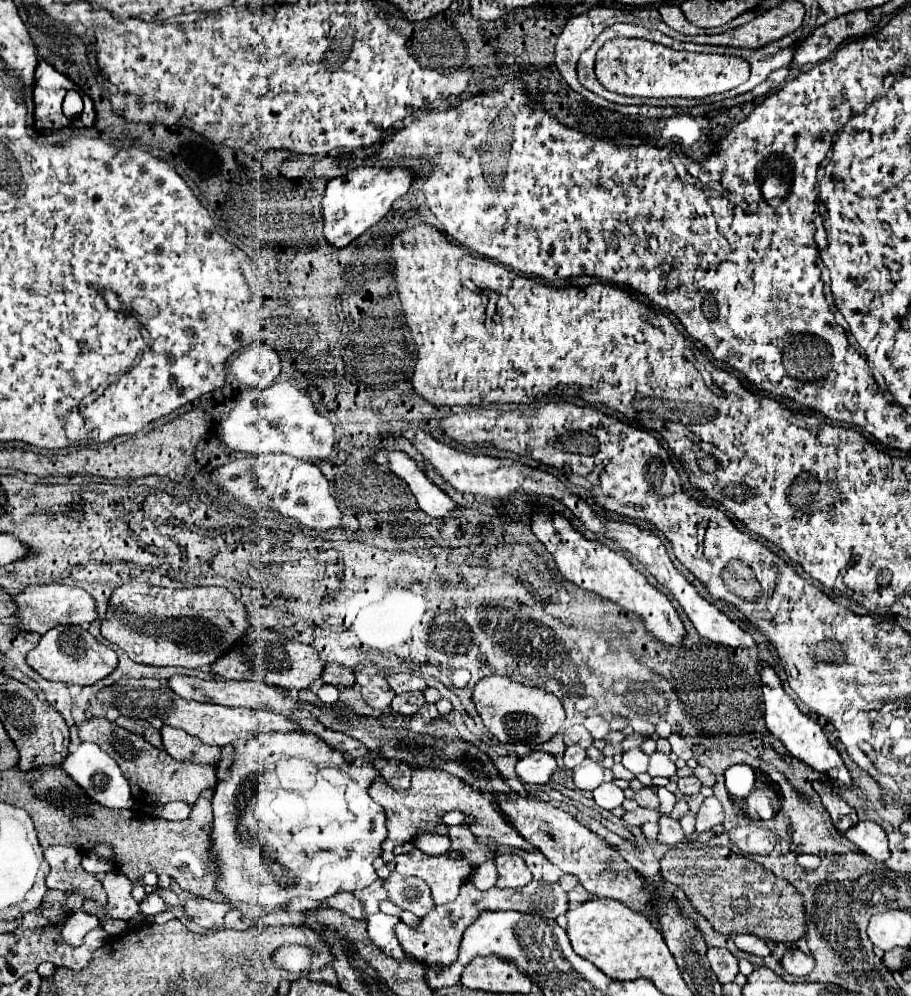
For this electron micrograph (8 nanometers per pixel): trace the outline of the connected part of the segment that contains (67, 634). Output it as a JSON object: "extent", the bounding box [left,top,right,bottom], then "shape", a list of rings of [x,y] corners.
{"extent":[26,626,118,686],"shape":[[[56,626],[48,630],[26,660],[46,680],[60,680],[78,686],[92,686],[112,674],[118,666],[116,652],[98,642],[88,630],[80,626]]]}

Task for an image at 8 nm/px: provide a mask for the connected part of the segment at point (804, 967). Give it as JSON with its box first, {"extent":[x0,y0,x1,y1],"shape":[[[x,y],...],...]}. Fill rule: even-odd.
{"extent":[782,950,814,978],"shape":[[[786,950],[782,956],[782,968],[792,976],[806,978],[814,968],[814,958],[802,950]]]}

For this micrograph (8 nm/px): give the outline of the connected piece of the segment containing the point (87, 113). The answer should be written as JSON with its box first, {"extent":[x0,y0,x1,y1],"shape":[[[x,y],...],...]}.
{"extent":[82,94,96,128],"shape":[[[82,94],[82,100],[84,100],[84,112],[82,112],[82,114],[84,114],[84,118],[82,118],[82,120],[84,120],[84,122],[88,124],[88,128],[90,128],[90,126],[94,126],[94,120],[96,120],[94,102],[92,102],[88,96],[84,96],[84,94]]]}

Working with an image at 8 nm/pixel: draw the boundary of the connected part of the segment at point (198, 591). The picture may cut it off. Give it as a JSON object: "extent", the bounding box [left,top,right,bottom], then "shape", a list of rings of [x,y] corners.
{"extent":[100,582,252,668],"shape":[[[136,582],[112,592],[100,628],[108,642],[120,646],[138,664],[184,668],[210,666],[250,630],[252,624],[246,608],[226,588],[202,586],[174,590]]]}

